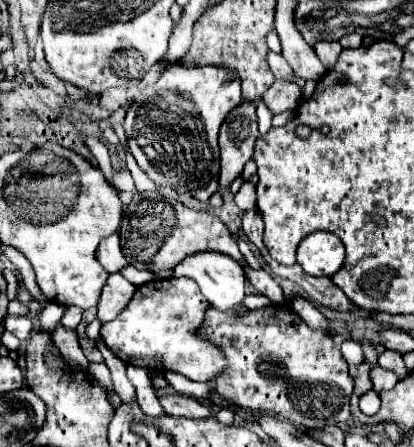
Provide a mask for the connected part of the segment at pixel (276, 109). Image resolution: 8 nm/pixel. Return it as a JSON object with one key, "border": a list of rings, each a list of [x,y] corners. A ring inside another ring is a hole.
{"border":[[[275,80],[271,87],[262,95],[274,115],[285,111],[294,111],[301,101],[302,89],[294,82]]]}

